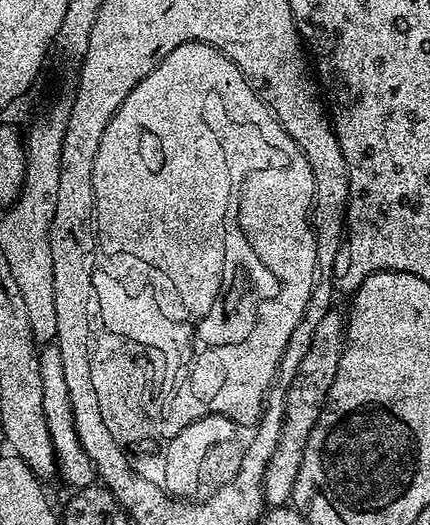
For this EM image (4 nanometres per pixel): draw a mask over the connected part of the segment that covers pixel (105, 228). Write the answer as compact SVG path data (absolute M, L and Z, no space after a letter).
M183 43L174 49L128 94L126 101L114 113L110 125L106 125L106 133L102 133L102 141L98 145L98 157L94 157L92 165L92 184L94 185L94 222L101 238L102 247L107 251L135 252L151 263L159 264L169 272L175 283L180 283L184 291L224 291L224 299L212 307L212 315L208 315L204 327L200 327L200 335L204 335L204 343L200 343L200 363L208 363L208 371L216 367L216 379L220 379L220 399L216 403L224 403L224 407L236 407L236 399L240 399L240 415L234 422L252 425L256 418L261 418L266 407L266 396L272 385L280 360L280 351L289 331L295 326L300 311L304 308L304 300L309 299L312 286L316 283L316 232L310 222L310 216L316 198L316 182L310 169L310 161L294 145L294 141L282 129L276 115L267 103L260 98L247 75L240 72L239 67L221 53L217 47L209 43Z

